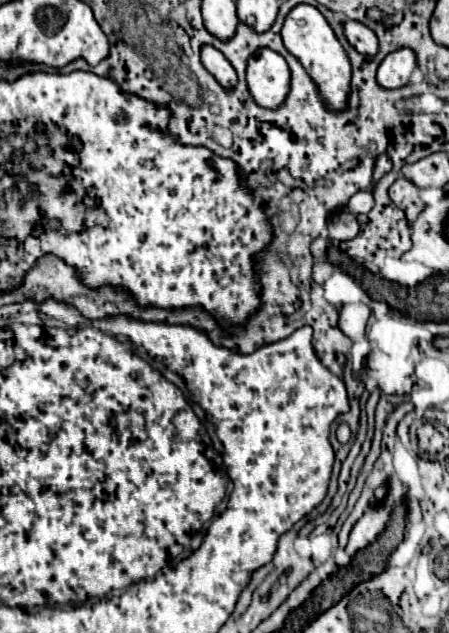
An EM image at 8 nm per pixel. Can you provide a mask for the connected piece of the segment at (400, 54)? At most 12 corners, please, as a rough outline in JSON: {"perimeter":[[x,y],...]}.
{"perimeter":[[400,47],[384,57],[378,83],[396,89],[408,83],[416,53]]}

